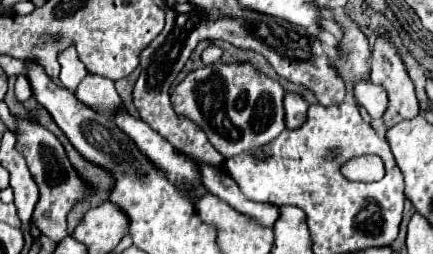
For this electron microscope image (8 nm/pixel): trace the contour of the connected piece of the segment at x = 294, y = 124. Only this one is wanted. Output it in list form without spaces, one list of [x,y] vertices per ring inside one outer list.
[[[285,95],[285,129],[299,129],[307,119],[307,103],[299,95]]]

